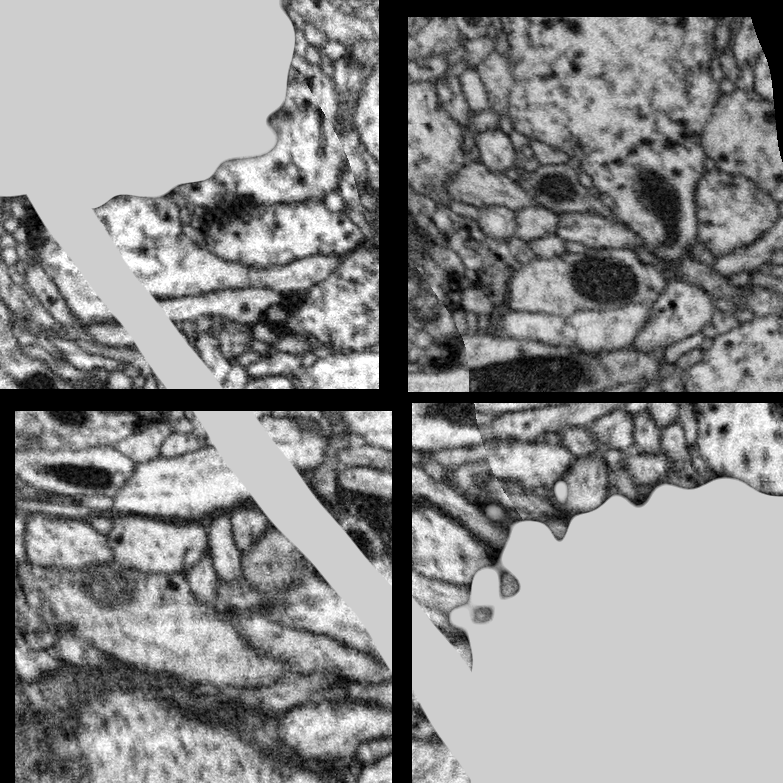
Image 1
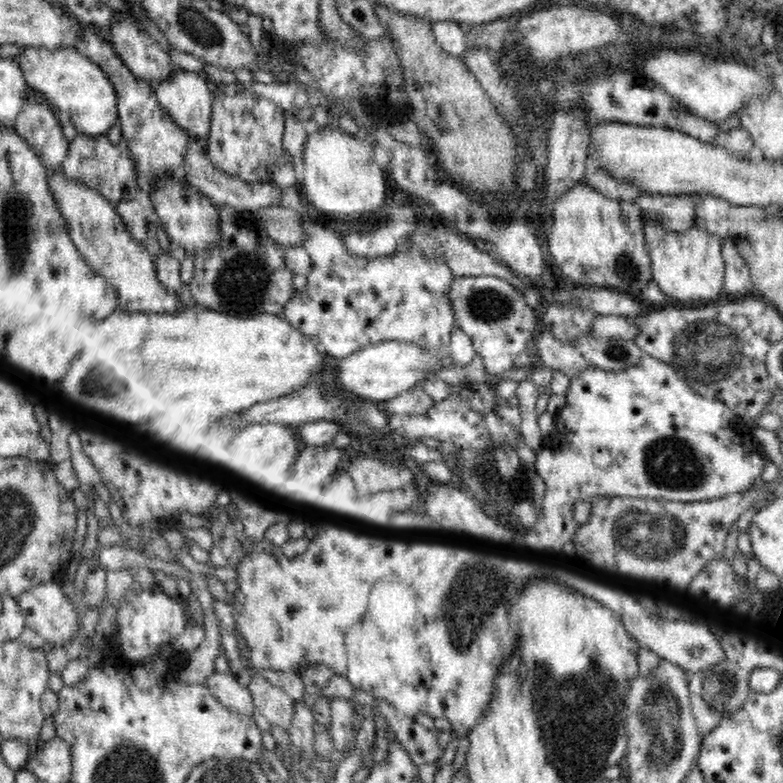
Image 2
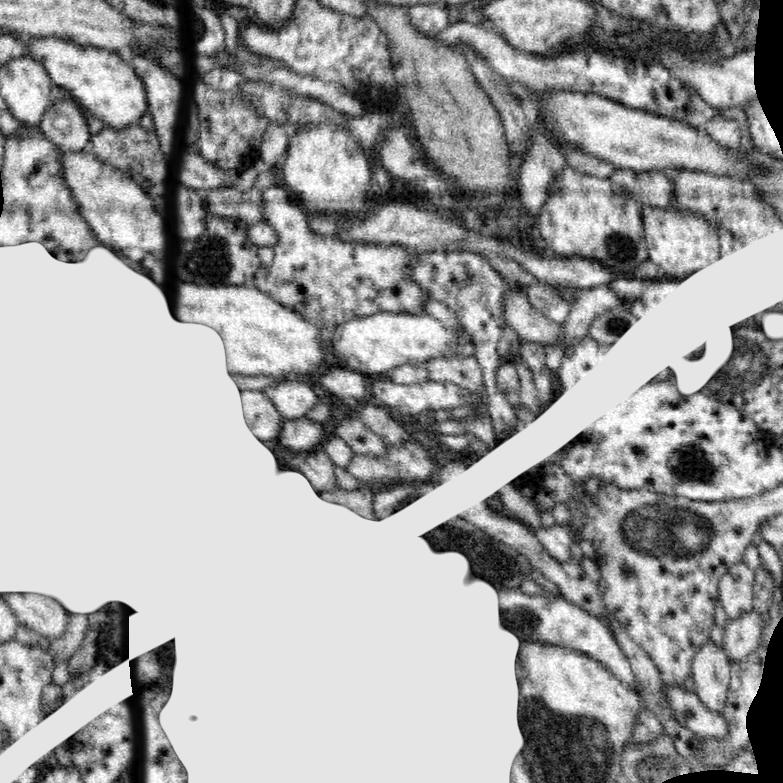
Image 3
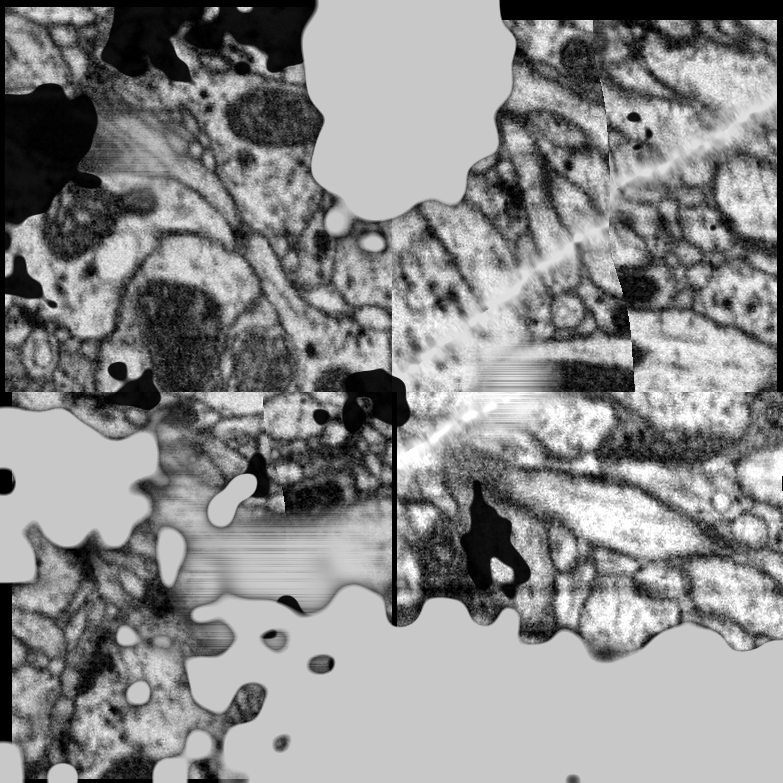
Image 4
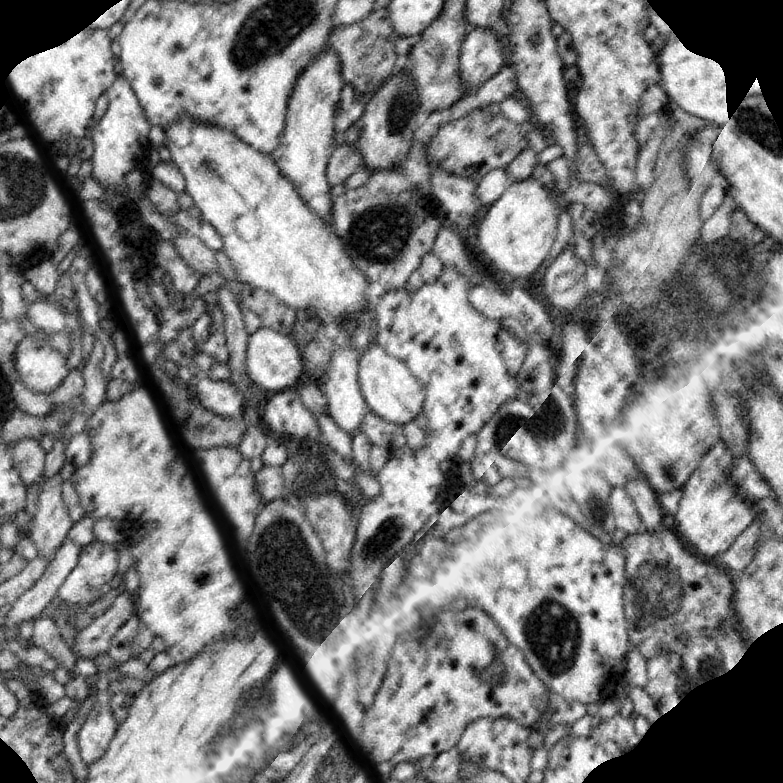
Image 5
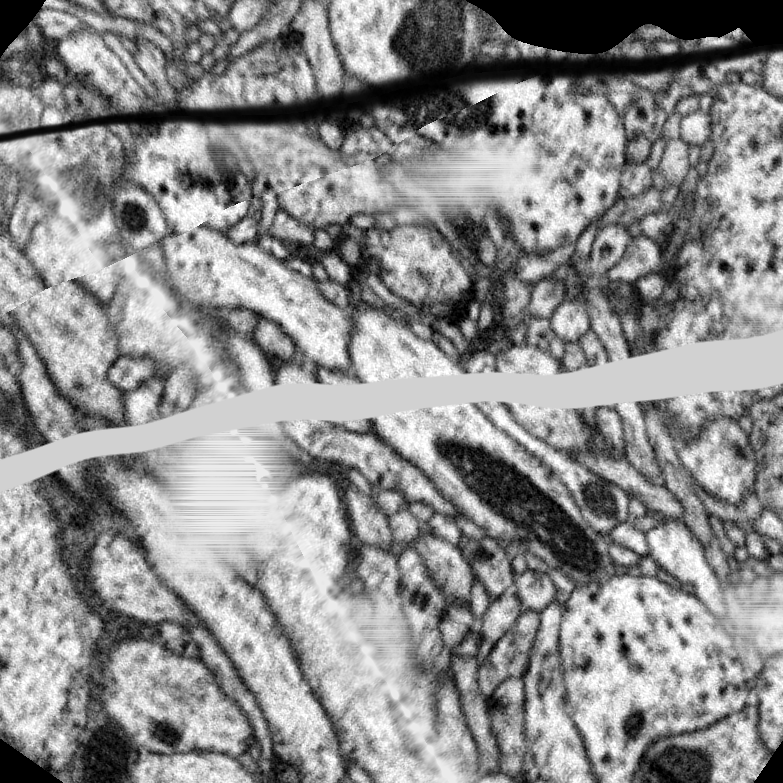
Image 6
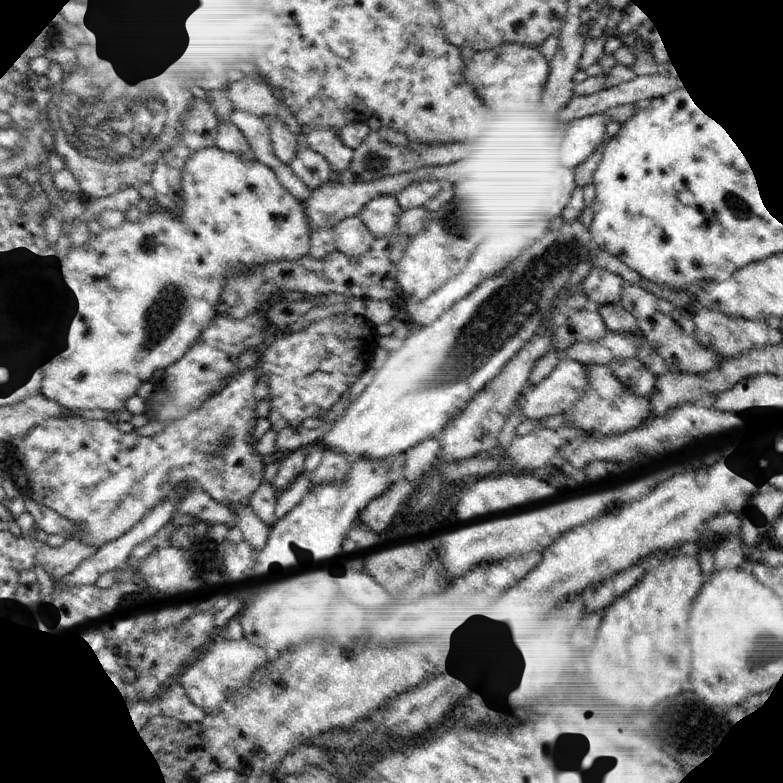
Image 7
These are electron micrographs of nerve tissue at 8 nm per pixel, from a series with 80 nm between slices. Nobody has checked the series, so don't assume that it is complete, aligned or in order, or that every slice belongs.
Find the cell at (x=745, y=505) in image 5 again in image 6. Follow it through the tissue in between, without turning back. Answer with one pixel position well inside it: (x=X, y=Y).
(x=67, y=265)

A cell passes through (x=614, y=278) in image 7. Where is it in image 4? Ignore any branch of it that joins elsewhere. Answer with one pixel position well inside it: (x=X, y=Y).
(x=568, y=310)

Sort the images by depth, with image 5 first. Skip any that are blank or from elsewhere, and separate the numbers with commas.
5, 2, 3, 4, 6, 7, 1

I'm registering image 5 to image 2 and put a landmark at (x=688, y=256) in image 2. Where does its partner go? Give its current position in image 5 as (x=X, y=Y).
(x=712, y=518)

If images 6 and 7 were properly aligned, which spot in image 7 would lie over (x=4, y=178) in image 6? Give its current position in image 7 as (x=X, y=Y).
(x=160, y=729)

